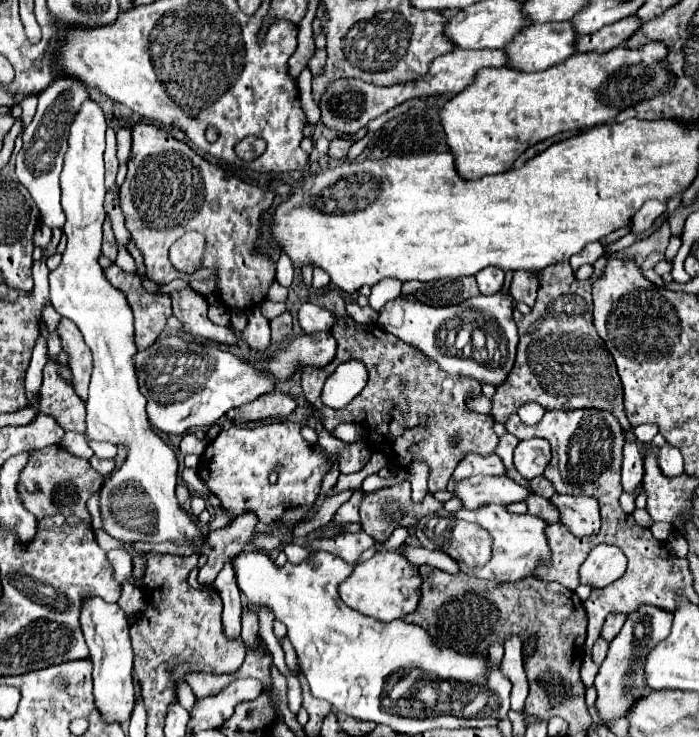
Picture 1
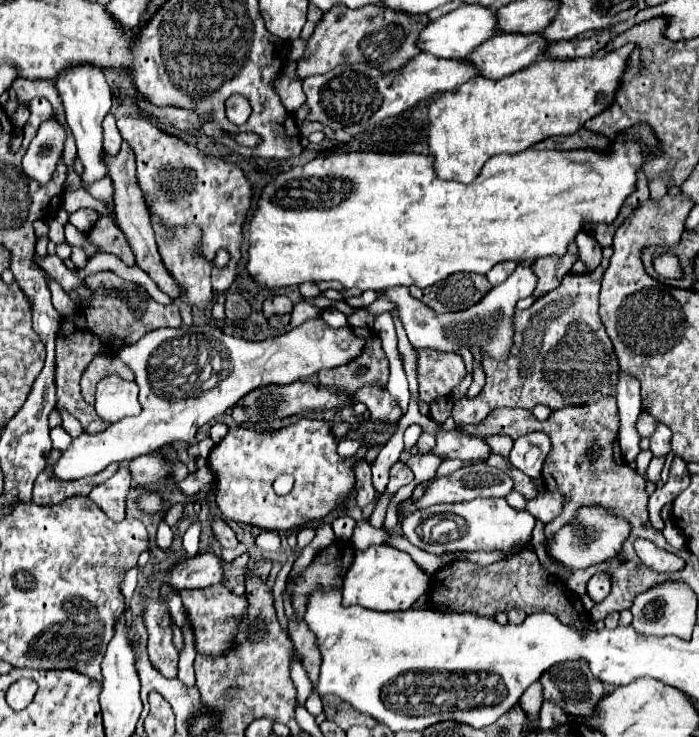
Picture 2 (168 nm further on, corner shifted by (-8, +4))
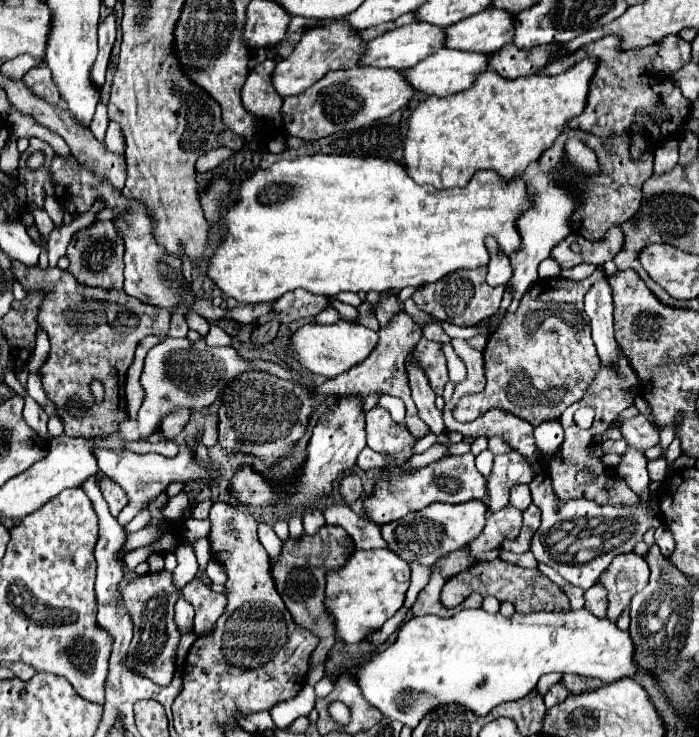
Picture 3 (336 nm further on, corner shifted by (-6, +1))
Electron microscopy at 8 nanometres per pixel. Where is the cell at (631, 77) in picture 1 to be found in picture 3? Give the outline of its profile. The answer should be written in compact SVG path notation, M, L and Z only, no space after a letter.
M586 57L554 77L518 79L502 79L486 69L460 93L424 99L410 117L402 165L416 183L436 189L464 187L480 169L498 171L504 181L522 177L526 167L538 161L540 153L562 133L566 121L584 111L596 63L594 57Z

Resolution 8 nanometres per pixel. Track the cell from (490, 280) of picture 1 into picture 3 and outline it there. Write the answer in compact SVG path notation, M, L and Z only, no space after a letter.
M494 249L490 253L490 261L488 261L488 277L486 281L494 287L494 285L506 285L512 277L512 267L508 261L508 255L504 255L504 251Z

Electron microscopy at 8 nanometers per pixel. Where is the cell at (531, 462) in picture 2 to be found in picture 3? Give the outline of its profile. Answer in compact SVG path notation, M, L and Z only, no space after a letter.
M512 451L506 455L496 455L492 471L484 479L488 485L486 505L492 513L508 505L508 499L510 499L508 491L516 483L530 483L534 479L534 471L532 471L532 465L518 451Z

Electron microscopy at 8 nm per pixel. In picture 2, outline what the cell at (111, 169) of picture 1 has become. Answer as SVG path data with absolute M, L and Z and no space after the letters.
M108 114L104 118L104 152L108 156L114 156L118 154L120 150L120 144L122 144L122 136L118 134L118 126L116 126L116 118L112 114Z

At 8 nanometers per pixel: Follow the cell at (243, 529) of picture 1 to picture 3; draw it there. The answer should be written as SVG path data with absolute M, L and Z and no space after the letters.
M160 571L142 579L132 579L120 589L120 597L134 623L134 637L130 643L132 649L128 649L128 665L132 665L136 673L148 677L156 685L168 685L176 671L176 647L180 641L180 629L174 623L174 603L178 599L178 591L172 585L172 573Z

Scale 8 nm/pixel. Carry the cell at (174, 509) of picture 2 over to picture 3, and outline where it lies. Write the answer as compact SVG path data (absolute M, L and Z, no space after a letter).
M144 527L144 529L140 529L140 531L132 533L132 535L128 535L128 537L126 537L126 543L124 543L124 553L122 553L122 557L124 557L126 553L138 549L138 547L150 545L150 543L158 537L158 535L154 535L154 533L158 533L154 527L152 527L152 529L150 529L150 527Z

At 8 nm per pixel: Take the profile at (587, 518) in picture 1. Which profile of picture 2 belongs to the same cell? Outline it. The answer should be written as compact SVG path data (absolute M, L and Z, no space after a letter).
M542 490L534 500L528 500L526 510L544 524L552 522L556 516L562 514L562 508L566 504L566 496L558 494L558 490Z

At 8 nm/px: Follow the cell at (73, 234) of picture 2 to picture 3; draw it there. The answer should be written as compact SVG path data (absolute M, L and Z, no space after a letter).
M46 197L44 199L44 209L50 215L50 219L54 221L54 225L62 225L62 217L64 217L64 205L58 201L58 197Z

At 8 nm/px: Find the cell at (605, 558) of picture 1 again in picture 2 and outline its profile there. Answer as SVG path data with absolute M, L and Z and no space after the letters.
M598 572L588 580L588 594L592 596L594 602L600 602L610 594L610 586L612 586L610 574L608 572Z

